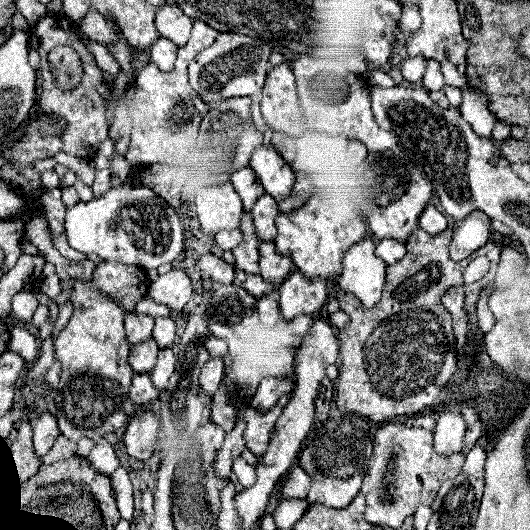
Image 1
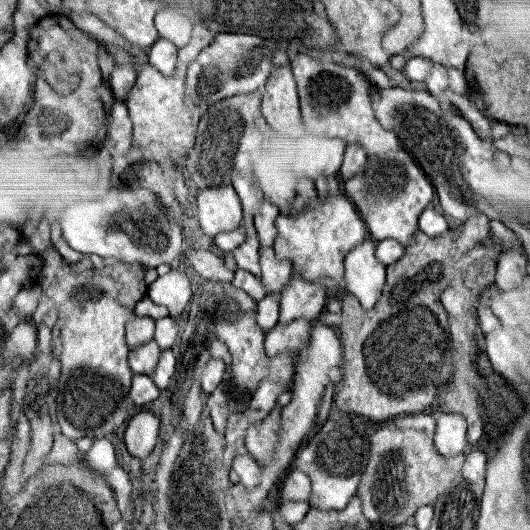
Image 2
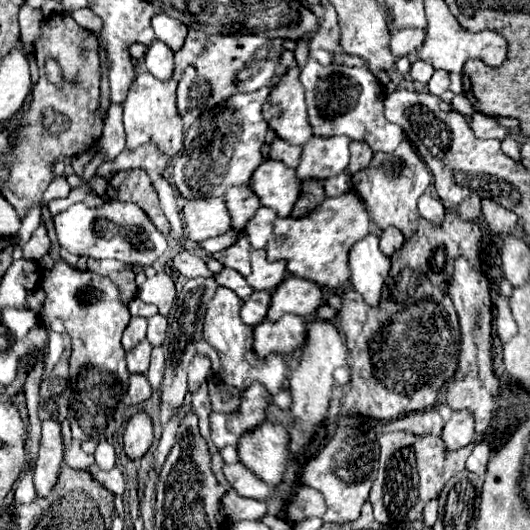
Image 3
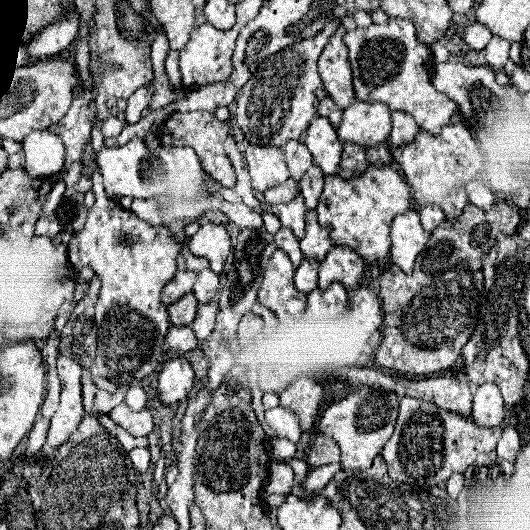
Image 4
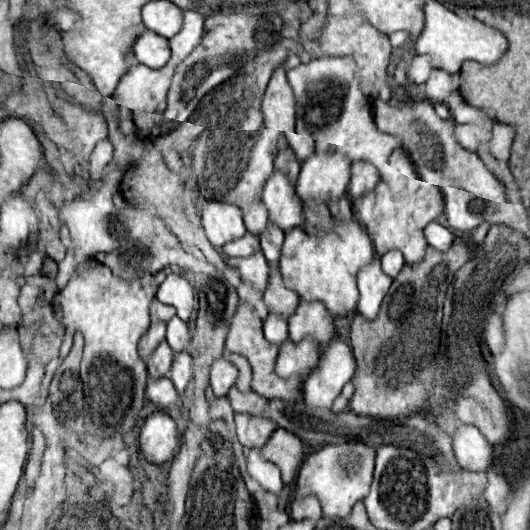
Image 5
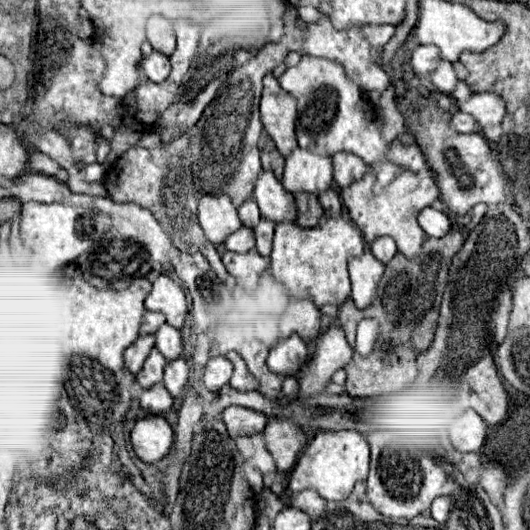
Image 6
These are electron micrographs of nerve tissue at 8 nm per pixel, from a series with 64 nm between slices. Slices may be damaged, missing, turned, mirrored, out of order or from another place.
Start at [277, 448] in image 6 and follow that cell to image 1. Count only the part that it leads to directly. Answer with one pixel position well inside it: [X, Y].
[259, 426]

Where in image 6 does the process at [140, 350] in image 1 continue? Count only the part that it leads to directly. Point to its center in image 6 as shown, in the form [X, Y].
[152, 373]

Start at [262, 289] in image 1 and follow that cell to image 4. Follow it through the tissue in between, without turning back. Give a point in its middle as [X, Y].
[286, 240]

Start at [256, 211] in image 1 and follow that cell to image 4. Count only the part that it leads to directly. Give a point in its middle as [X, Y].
[311, 184]

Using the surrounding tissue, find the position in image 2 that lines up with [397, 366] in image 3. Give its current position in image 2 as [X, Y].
[388, 366]

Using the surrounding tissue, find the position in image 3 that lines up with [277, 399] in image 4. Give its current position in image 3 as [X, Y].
[236, 451]

